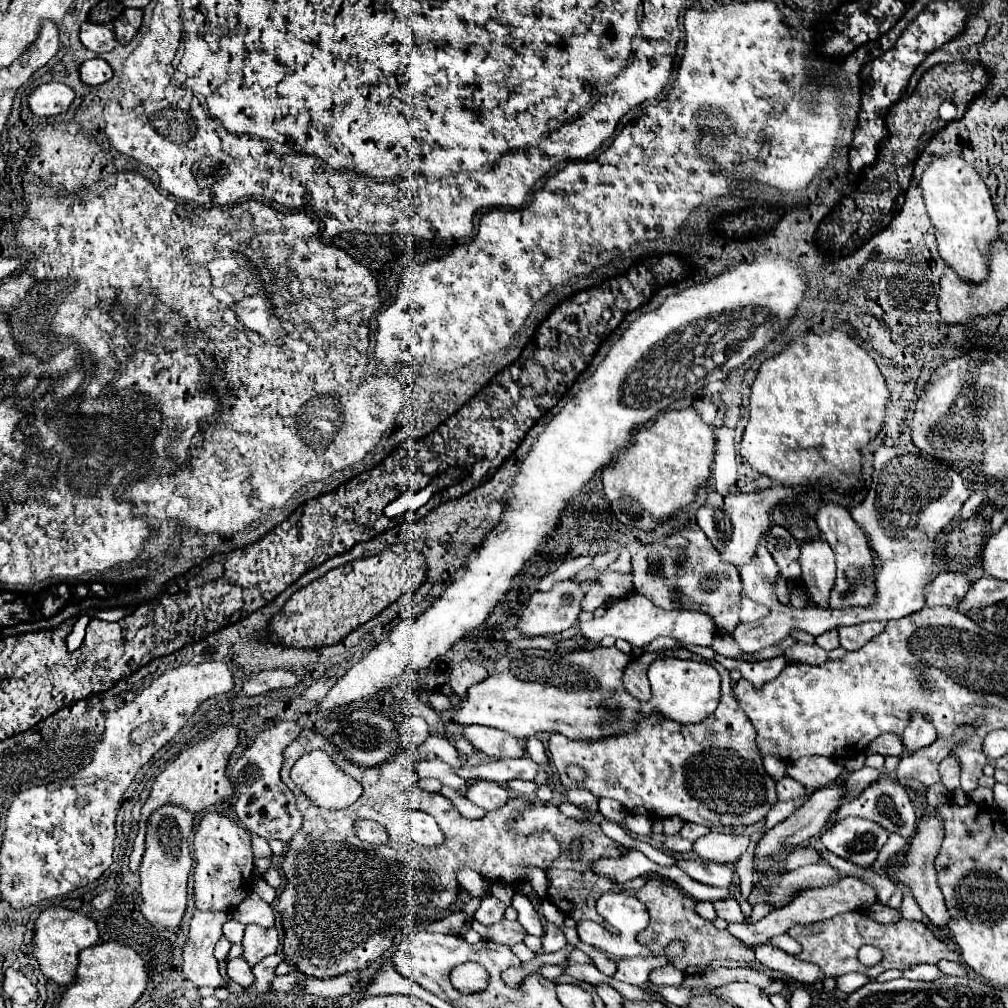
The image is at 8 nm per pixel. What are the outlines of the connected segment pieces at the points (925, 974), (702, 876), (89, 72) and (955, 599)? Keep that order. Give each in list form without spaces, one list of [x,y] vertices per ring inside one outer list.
[[[918,964],[914,968],[908,968],[908,970],[902,970],[902,974],[910,980],[920,980],[920,982],[934,982],[938,980],[940,976],[944,976],[938,966],[928,966],[928,964]]]
[[[678,860],[676,866],[696,882],[723,888],[730,888],[732,885],[732,868],[728,864],[702,862],[702,860]]]
[[[94,58],[94,60],[86,60],[80,66],[80,80],[84,84],[90,86],[98,86],[104,84],[112,78],[112,68],[108,62],[104,62],[102,58]]]
[[[940,572],[930,584],[930,592],[926,596],[926,606],[956,608],[968,590],[970,590],[970,580],[966,574]]]

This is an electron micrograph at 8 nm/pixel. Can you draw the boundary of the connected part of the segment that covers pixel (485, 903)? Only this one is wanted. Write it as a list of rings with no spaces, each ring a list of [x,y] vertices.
[[[488,896],[482,900],[480,908],[476,910],[474,914],[474,920],[478,920],[480,924],[494,924],[494,922],[500,922],[504,918],[504,910],[506,910],[506,904],[496,900],[494,896]]]

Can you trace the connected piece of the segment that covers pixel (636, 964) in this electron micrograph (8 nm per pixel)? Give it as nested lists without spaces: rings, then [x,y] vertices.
[[[674,941],[667,947],[667,953],[658,958],[630,958],[630,960],[620,960],[618,962],[618,970],[612,978],[620,980],[620,982],[628,982],[628,984],[636,984],[636,986],[646,986],[648,984],[648,974],[658,968],[668,964],[672,957],[683,957],[684,954],[678,954],[682,949],[679,941]]]

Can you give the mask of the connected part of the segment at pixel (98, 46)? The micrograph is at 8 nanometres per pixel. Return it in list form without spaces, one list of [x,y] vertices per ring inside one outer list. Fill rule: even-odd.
[[[84,22],[80,26],[80,42],[96,54],[104,54],[104,52],[114,50],[116,36],[112,32],[112,26],[108,26],[108,24]]]

